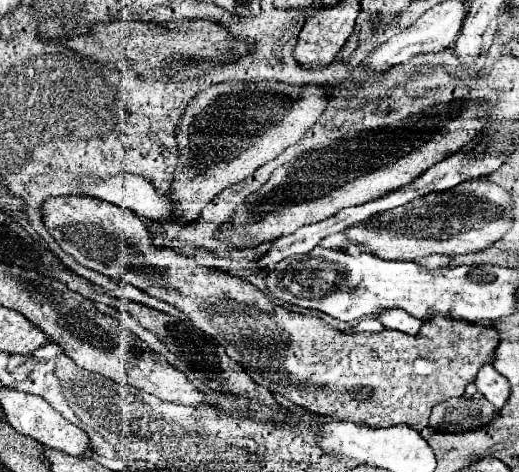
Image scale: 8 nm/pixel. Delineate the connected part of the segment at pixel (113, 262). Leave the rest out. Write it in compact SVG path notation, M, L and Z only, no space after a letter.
M52 197L44 203L42 213L50 235L78 263L108 277L130 283L150 297L176 307L196 329L216 339L228 357L240 363L256 383L264 385L272 393L280 393L302 409L330 417L334 421L354 421L366 423L370 427L392 427L406 423L420 431L428 425L428 417L434 405L450 397L460 397L466 385L476 379L480 367L484 363L492 363L494 359L498 333L490 325L468 325L466 321L434 317L432 321L426 321L420 333L414 337L394 329L384 329L382 333L348 335L330 327L316 315L292 313L270 301L256 285L242 277L230 275L216 267L200 265L196 257L176 253L172 247L156 247L148 219L138 217L126 207L96 197Z

